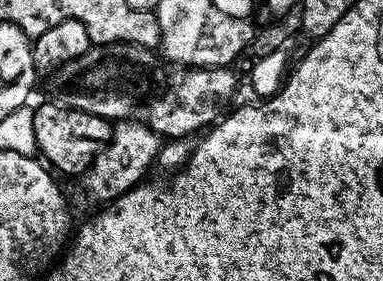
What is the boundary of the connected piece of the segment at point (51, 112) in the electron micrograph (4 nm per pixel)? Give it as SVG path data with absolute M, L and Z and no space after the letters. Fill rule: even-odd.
M59 103L51 104L35 106L34 135L39 156L57 174L83 175L94 164L96 156L108 146L114 128L113 122L108 121L105 117L90 115L86 111L67 109L65 105Z

